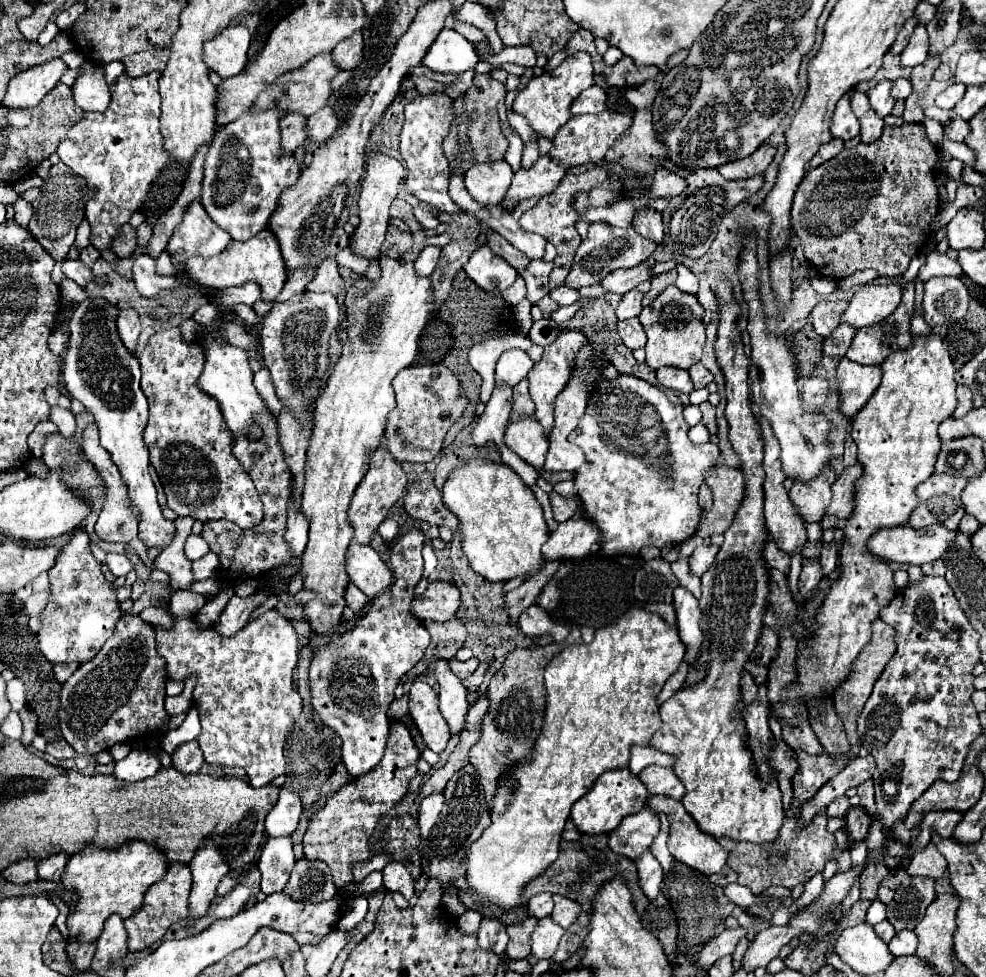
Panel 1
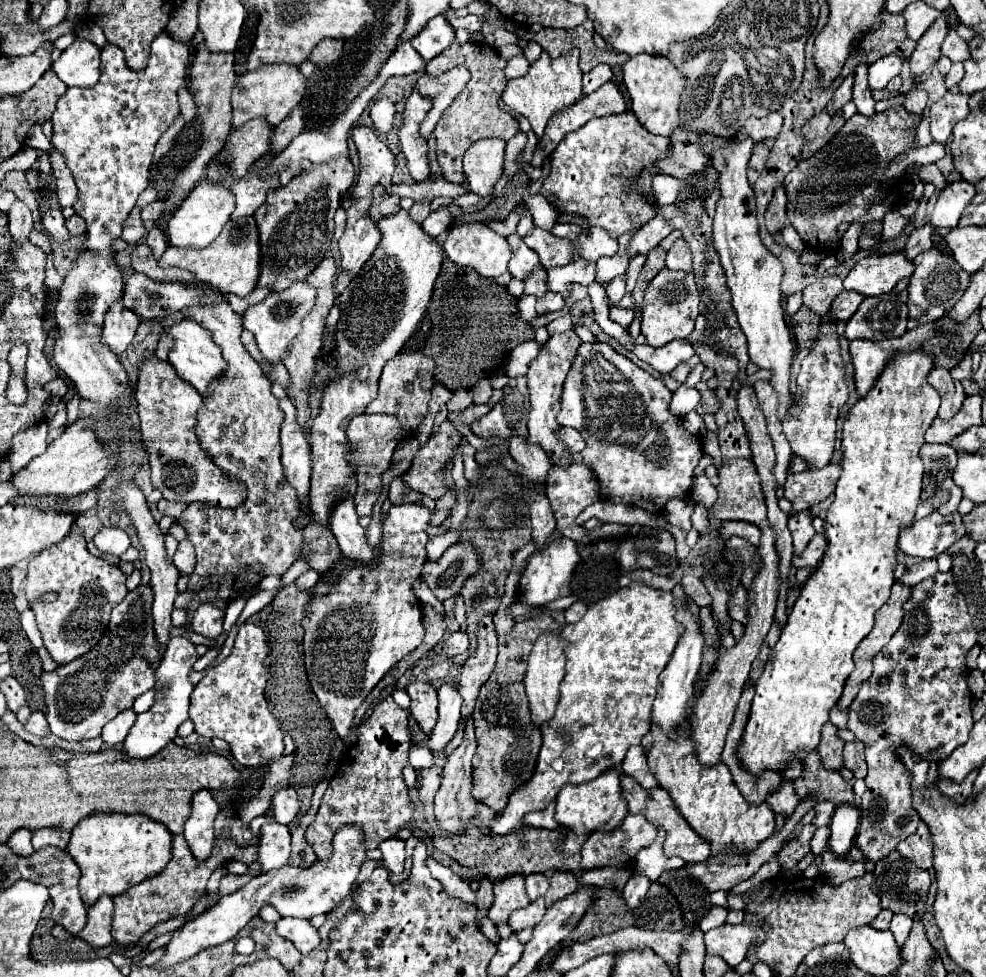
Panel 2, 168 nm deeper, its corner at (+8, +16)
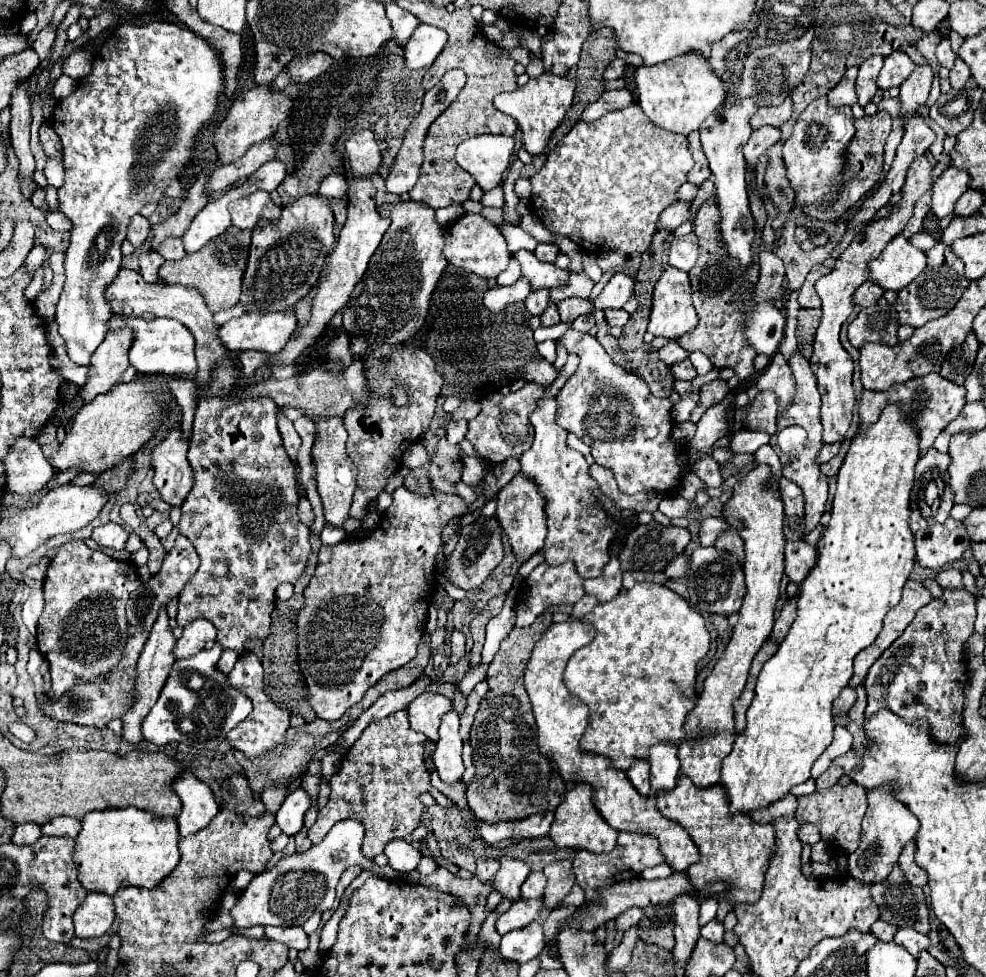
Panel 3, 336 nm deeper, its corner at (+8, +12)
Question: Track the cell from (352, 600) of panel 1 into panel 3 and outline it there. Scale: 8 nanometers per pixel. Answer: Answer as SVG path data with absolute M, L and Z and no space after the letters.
M302 496L302 498L300 498L300 502L298 502L298 516L300 516L300 520L302 520L302 522L306 522L308 526L312 526L314 512L312 512L310 502L308 502L304 496Z

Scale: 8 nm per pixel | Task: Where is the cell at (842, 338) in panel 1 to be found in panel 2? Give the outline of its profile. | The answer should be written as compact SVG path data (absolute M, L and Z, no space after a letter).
M844 290L836 296L836 300L832 302L832 314L834 314L834 320L836 322L846 322L850 320L850 316L856 312L856 308L860 306L860 302L864 300L864 296L860 296L858 292L850 292L850 290Z

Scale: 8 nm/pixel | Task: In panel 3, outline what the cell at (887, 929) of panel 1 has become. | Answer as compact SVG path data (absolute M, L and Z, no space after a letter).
M878 920L878 922L872 926L872 934L874 934L876 938L880 938L882 942L892 942L896 930L898 930L898 928L894 928L892 924L888 924L888 922L884 922L884 920Z

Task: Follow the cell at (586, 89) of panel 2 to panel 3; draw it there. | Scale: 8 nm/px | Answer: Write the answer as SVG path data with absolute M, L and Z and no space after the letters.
M616 58L616 60L606 68L606 72L604 72L604 80L606 80L606 82L612 82L612 80L616 80L616 78L622 78L624 68L626 68L626 62L620 60L620 58Z

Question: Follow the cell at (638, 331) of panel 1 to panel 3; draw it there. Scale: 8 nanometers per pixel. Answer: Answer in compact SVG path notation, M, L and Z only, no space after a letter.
M604 310L604 318L606 318L606 322L608 322L608 326L624 326L626 322L628 322L628 318L630 318L630 314L626 312L626 310Z

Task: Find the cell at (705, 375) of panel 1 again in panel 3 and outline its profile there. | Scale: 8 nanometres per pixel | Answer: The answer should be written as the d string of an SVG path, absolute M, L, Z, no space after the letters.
M682 360L682 362L674 364L674 368L670 368L670 370L672 370L676 380L692 380L696 376L696 370L690 364L690 360Z

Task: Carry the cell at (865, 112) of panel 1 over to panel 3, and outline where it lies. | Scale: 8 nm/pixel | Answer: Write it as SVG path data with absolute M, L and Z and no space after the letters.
M872 56L860 66L858 78L856 78L856 94L858 94L860 106L866 106L872 100L872 96L876 94L876 90L878 90L876 76L880 74L882 64L884 64L884 56Z

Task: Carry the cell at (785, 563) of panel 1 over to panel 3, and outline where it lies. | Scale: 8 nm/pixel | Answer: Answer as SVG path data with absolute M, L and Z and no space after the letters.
M708 516L700 522L700 544L702 546L712 546L718 538L720 532L724 532L728 528L728 522L720 520L720 518L714 518L714 516Z

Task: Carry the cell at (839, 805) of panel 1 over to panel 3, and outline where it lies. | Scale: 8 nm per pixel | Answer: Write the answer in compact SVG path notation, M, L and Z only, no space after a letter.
M802 824L798 830L798 840L814 846L820 840L820 828L814 824Z

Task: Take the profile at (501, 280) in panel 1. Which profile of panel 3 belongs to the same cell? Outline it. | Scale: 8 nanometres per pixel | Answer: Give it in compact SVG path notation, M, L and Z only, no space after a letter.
M464 214L462 218L458 218L454 224L450 224L446 228L444 256L450 264L470 270L482 278L496 278L508 266L508 262L512 258L498 226L494 226L482 214Z

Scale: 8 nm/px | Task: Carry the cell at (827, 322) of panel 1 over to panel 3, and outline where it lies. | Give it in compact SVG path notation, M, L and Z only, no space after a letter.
M818 266L818 268L814 268L810 272L810 276L806 276L806 280L804 280L802 288L800 288L800 298L798 298L798 302L800 302L802 308L820 308L820 298L818 298L816 290L814 290L814 282L820 276L824 276L822 268L828 268L828 266Z

